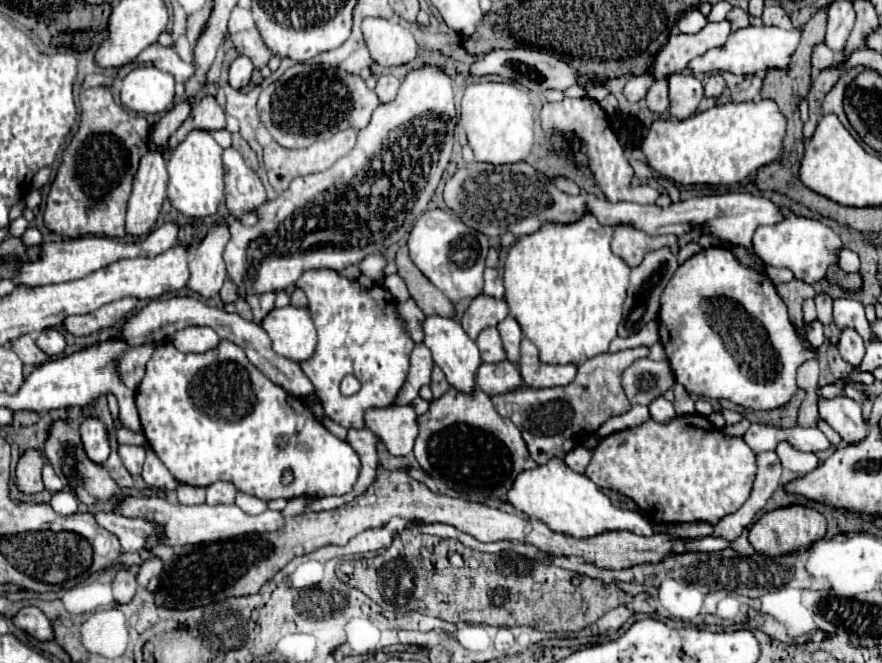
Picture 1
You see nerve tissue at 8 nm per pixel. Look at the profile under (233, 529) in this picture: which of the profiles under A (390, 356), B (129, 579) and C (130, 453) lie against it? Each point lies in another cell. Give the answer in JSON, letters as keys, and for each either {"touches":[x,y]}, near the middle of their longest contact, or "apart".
{"A":"apart","B":"apart","C":"apart"}

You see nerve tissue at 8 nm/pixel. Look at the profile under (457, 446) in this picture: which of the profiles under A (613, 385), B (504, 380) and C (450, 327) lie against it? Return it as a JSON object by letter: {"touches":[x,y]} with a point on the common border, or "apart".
{"A":{"touches":[515,426]},"B":{"touches":[483,391]},"C":{"touches":[464,390]}}

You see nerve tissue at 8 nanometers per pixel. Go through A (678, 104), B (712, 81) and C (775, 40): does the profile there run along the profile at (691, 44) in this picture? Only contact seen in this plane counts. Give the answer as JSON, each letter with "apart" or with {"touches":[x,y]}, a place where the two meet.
{"A":{"touches":[677,72]},"B":"apart","C":{"touches":[707,50]}}

